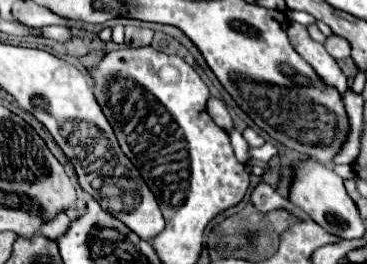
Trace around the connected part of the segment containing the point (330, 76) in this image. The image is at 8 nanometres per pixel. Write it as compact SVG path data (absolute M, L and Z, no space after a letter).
M291 23L289 29L287 29L287 33L289 33L289 41L291 41L293 49L315 69L317 77L327 87L333 87L341 95L345 95L345 91L349 87L347 87L347 79L345 79L343 71L339 69L337 61L325 51L325 47L309 37L307 27L299 25L299 23Z

